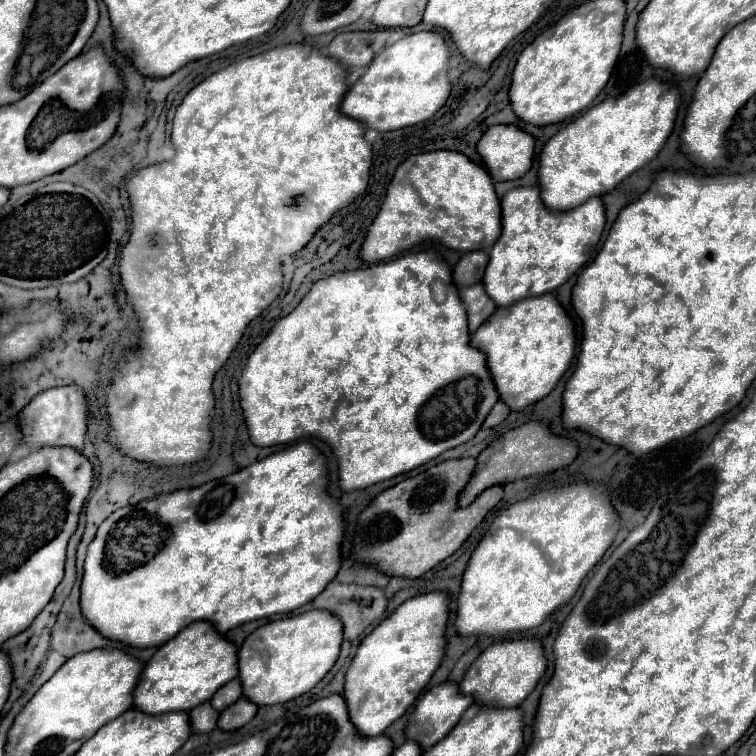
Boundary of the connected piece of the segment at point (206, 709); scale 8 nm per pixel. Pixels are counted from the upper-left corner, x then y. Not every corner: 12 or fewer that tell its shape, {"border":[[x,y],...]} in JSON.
{"border":[[209,702],[189,712],[193,734],[217,728],[217,712]]}

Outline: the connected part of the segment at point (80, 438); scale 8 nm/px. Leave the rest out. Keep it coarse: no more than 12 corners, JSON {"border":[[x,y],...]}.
{"border":[[75,386],[37,394],[19,414],[23,448],[83,448],[89,400]]}

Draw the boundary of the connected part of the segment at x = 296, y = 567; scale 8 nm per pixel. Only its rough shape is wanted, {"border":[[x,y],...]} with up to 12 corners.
{"border":[[309,442],[109,514],[81,612],[157,648],[311,602],[341,508]]}

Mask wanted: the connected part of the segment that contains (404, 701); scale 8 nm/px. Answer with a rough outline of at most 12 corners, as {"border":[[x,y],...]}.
{"border":[[447,594],[403,602],[367,634],[343,696],[385,732],[439,668]]}

